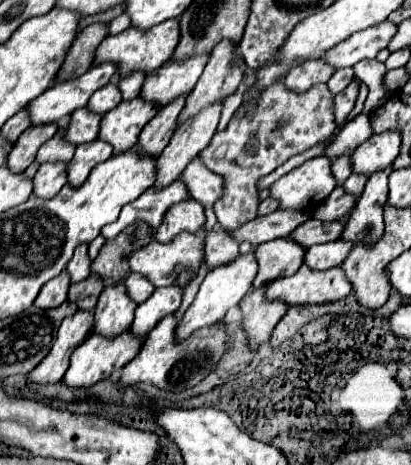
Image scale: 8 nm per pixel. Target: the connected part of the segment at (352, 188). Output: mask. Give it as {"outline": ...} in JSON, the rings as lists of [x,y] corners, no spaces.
{"outline":[[[351,173],[349,179],[343,183],[345,191],[347,193],[353,193],[353,195],[361,195],[361,189],[365,187],[367,183],[367,177],[365,175],[359,175],[359,173]]]}

